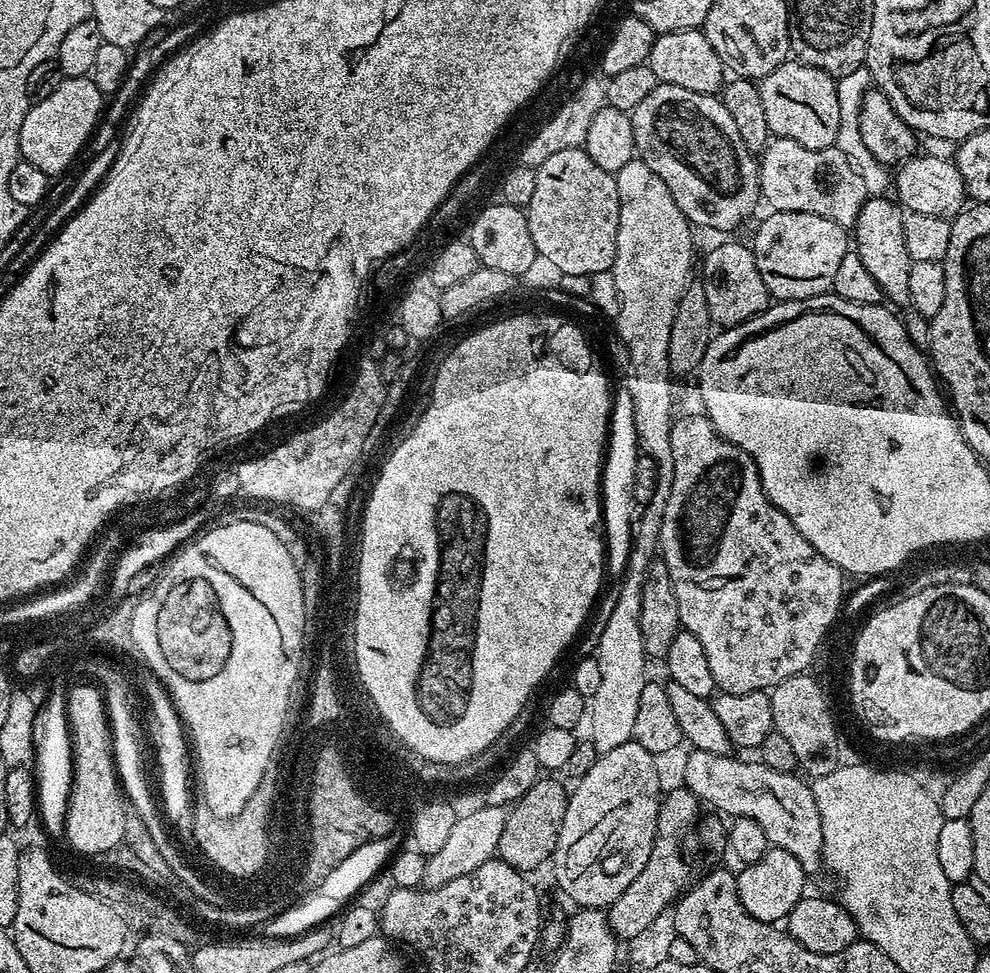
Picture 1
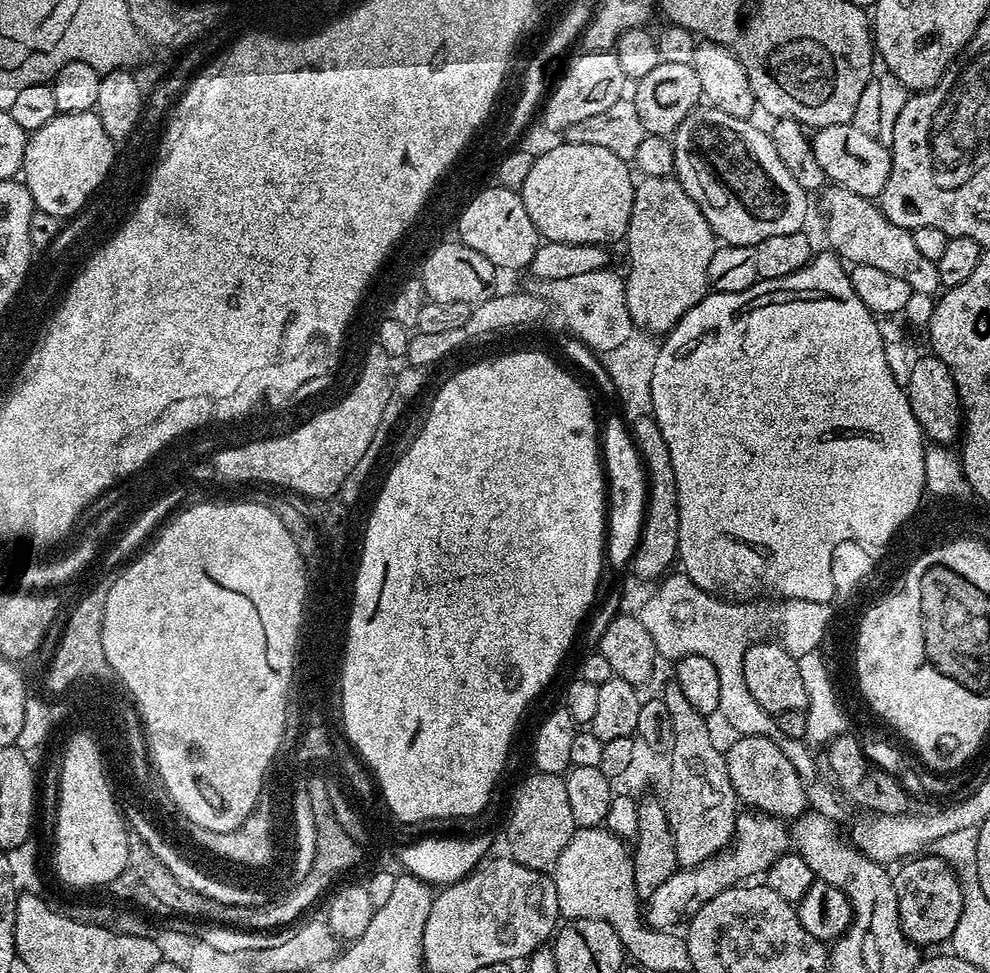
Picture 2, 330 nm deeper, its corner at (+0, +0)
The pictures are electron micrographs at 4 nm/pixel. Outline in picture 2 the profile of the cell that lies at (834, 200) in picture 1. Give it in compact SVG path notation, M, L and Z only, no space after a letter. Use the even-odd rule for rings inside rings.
M835 186L825 187L822 195L824 195L824 216L828 219L824 224L824 232L828 235L827 247L841 260L849 265L861 264L862 266L875 266L877 270L886 270L889 274L902 278L906 286L910 286L913 292L918 294L935 297L941 291L936 262L930 258L922 258L918 246L914 246L914 238L909 229L894 226L881 214L879 207L869 197L859 196L850 190Z

